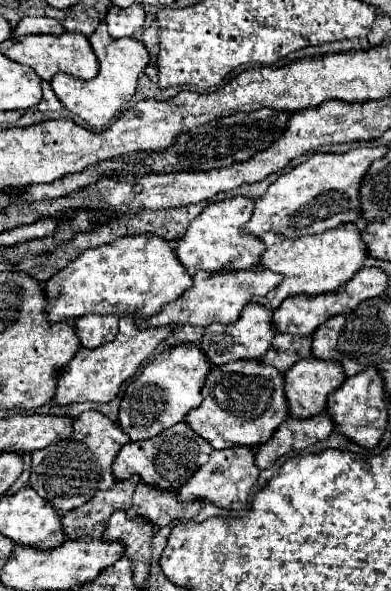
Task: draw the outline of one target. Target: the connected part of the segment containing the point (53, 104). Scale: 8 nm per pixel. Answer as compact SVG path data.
M41 81L41 87L43 87L43 99L41 99L41 103L37 105L37 109L39 109L39 111L59 111L63 105L61 105L61 101L55 97L51 85L45 83L45 81Z

